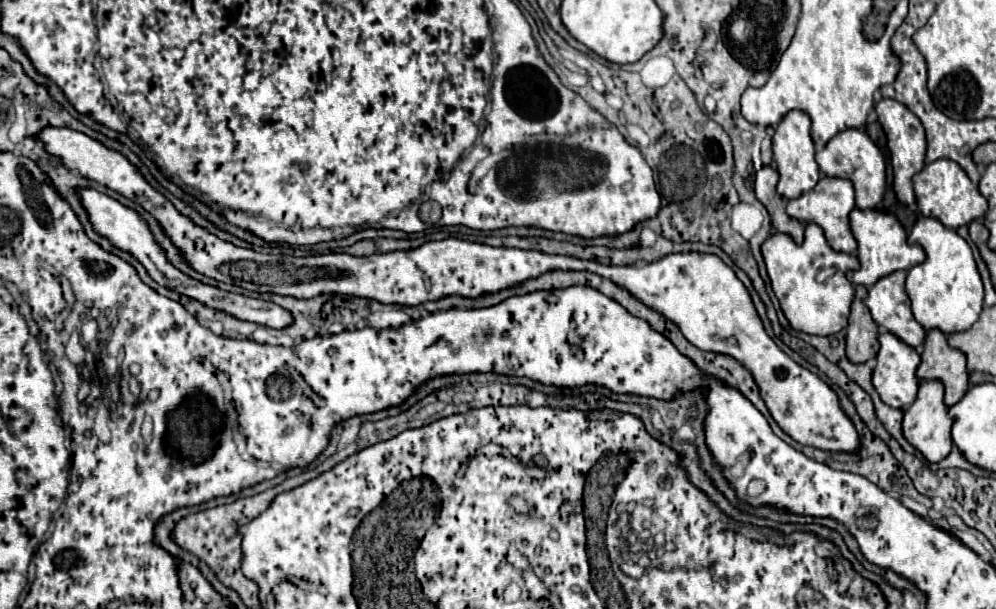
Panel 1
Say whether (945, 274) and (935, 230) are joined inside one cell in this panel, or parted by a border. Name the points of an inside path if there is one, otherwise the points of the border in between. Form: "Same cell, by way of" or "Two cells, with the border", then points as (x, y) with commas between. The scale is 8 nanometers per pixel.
Same cell, by way of (944, 248)

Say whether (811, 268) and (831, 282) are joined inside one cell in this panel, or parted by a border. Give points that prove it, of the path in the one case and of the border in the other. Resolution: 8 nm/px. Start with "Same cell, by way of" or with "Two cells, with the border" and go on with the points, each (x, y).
Same cell, by way of (813, 288), (829, 289)

